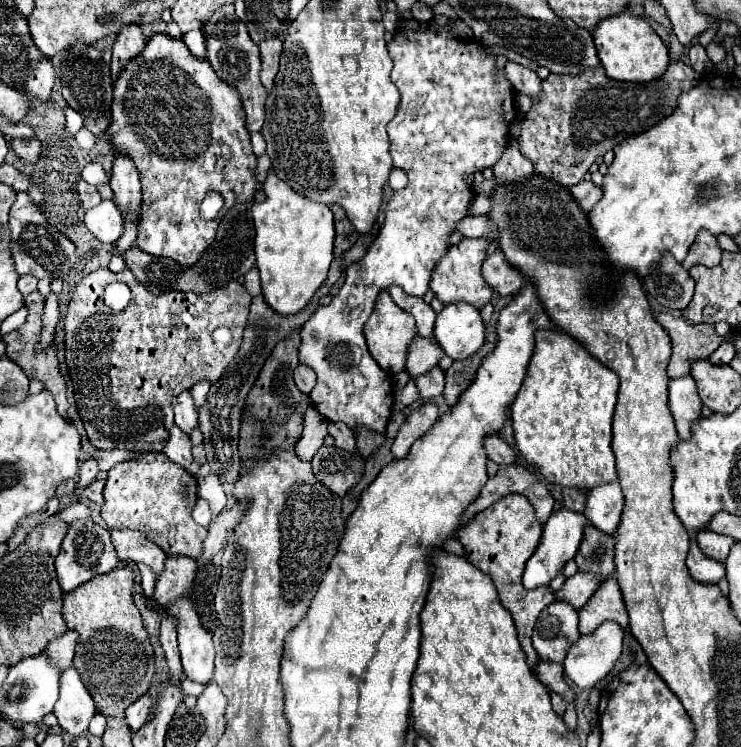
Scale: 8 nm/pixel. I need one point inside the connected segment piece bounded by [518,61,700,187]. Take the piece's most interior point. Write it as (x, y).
(576, 119)

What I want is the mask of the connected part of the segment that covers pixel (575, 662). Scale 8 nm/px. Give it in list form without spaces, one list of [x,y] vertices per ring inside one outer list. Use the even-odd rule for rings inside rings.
[[[614,621],[602,623],[594,633],[582,635],[576,641],[576,645],[570,647],[570,651],[568,651],[566,659],[564,659],[564,673],[580,689],[596,687],[596,683],[602,681],[614,669],[614,663],[618,661],[618,657],[622,653],[622,639],[624,639],[624,629],[618,623],[614,623]]]

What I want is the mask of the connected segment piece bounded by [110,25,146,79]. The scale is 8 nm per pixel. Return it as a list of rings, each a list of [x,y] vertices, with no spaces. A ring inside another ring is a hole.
[[[126,25],[126,29],[122,29],[116,37],[116,43],[112,47],[112,63],[110,63],[110,69],[112,69],[112,79],[118,77],[118,73],[126,67],[126,63],[130,59],[134,59],[142,49],[144,49],[144,35],[142,35],[142,29],[140,25]]]

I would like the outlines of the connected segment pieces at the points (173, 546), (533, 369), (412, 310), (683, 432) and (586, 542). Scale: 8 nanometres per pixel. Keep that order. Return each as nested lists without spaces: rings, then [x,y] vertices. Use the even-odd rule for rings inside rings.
[[[142,453],[136,461],[118,463],[108,471],[100,515],[108,529],[138,529],[166,555],[196,559],[206,537],[206,527],[192,519],[196,499],[198,483],[194,475],[172,463],[164,453]]]
[[[538,329],[536,345],[524,383],[520,385],[514,403],[510,405],[514,439],[520,455],[536,467],[538,473],[550,483],[562,487],[592,489],[606,481],[616,479],[612,441],[612,413],[618,395],[618,375],[590,355],[574,337],[558,329]]]
[[[390,287],[388,293],[400,309],[408,311],[416,319],[416,335],[434,341],[434,321],[436,321],[434,309],[422,297],[406,295],[400,287]]]
[[[690,375],[680,377],[680,379],[672,379],[668,393],[670,393],[670,407],[672,407],[678,435],[682,441],[686,441],[692,437],[690,425],[696,419],[700,419],[700,413],[702,413],[702,401],[698,397],[698,389],[694,385],[694,379]]]
[[[588,525],[574,561],[580,571],[592,571],[608,579],[614,573],[614,539]]]

